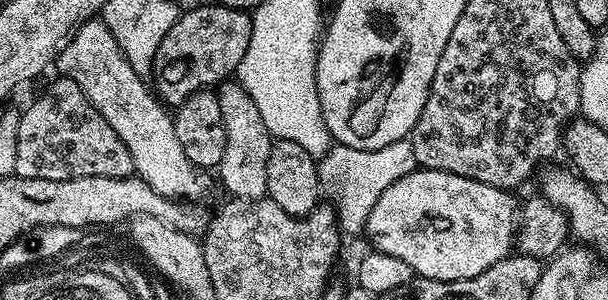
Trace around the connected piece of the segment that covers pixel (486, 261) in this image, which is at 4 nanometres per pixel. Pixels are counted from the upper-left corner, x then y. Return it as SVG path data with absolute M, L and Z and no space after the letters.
M418 169L383 191L367 217L367 236L376 250L411 265L414 276L435 281L479 277L495 261L509 258L519 226L519 199L512 190L492 187L446 171Z

